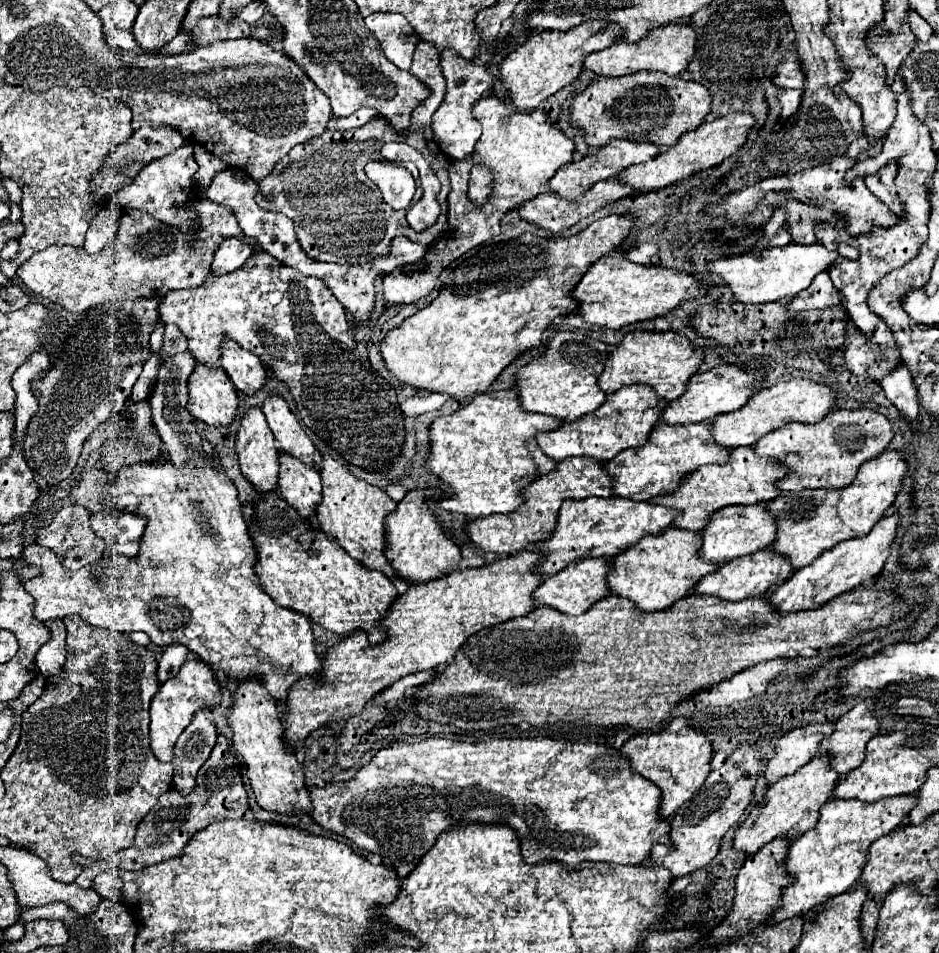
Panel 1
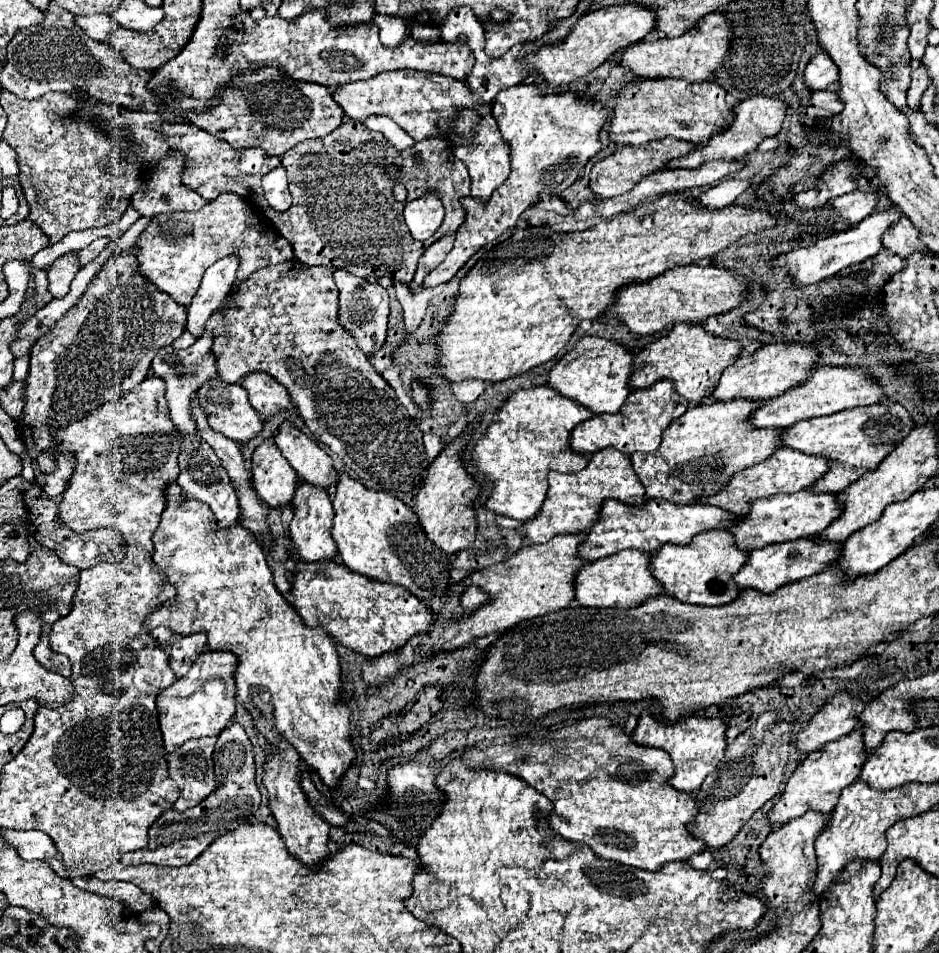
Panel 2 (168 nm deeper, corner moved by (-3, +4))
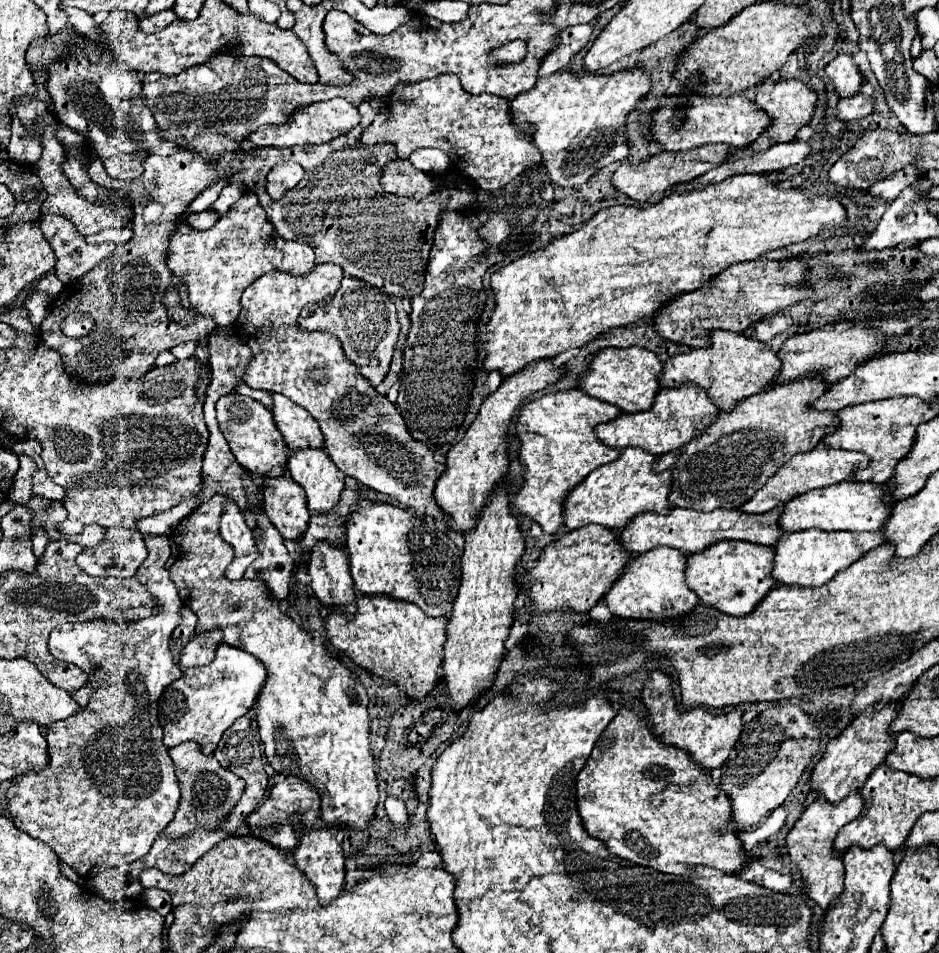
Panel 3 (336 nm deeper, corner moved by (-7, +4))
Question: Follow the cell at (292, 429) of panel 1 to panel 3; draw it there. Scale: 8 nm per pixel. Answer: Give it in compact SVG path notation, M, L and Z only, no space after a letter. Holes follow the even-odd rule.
M293 450L287 458L287 470L291 478L303 486L309 510L329 512L339 502L345 474L323 450Z

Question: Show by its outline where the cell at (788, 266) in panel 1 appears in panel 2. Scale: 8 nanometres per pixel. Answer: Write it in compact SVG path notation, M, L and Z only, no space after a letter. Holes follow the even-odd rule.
M889 208L889 210L881 210L881 212L873 212L873 216L861 220L861 224L853 226L851 230L847 232L841 232L841 234L835 234L835 236L829 236L829 238L823 238L823 240L817 240L813 246L807 246L807 248L797 248L789 254L781 254L779 258L773 260L775 266L787 266L791 276L793 276L793 282L795 286L809 286L809 284L817 284L837 272L841 272L843 268L849 268L853 264L859 264L867 258L873 258L881 248L881 238L883 234L893 226L897 224L897 220L901 218L899 210L897 208Z

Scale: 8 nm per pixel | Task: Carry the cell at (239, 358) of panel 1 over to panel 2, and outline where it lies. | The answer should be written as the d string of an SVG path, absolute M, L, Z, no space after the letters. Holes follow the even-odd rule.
M255 372L253 376L247 376L241 384L247 390L253 408L259 412L263 420L269 420L279 412L289 412L289 414L295 412L295 406L287 390L281 384L277 384L271 376Z

